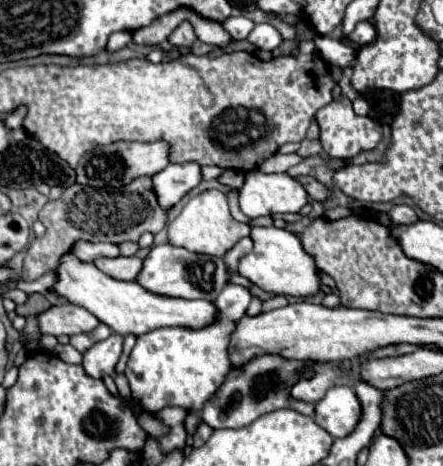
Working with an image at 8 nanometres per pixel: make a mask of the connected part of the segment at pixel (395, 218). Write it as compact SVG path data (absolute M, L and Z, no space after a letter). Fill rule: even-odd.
M401 204L401 206L393 206L389 210L389 218L391 218L391 224L395 226L405 226L405 224L415 224L419 218L415 214L415 210L407 204Z

